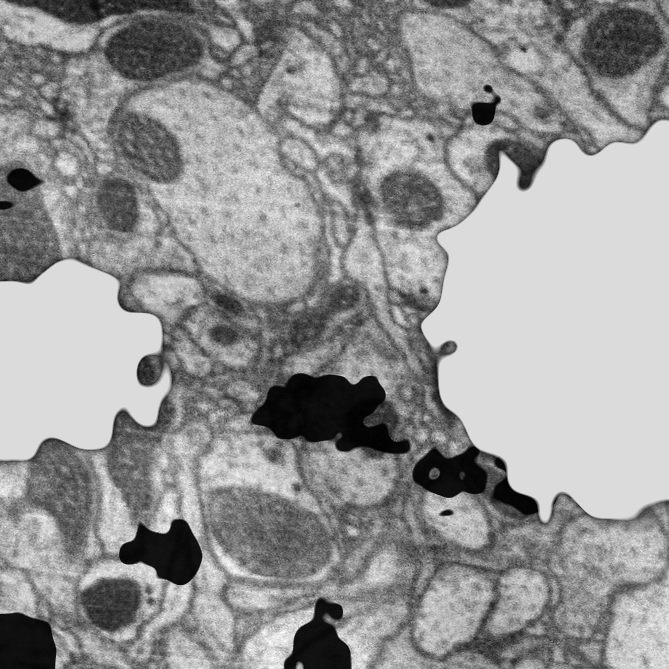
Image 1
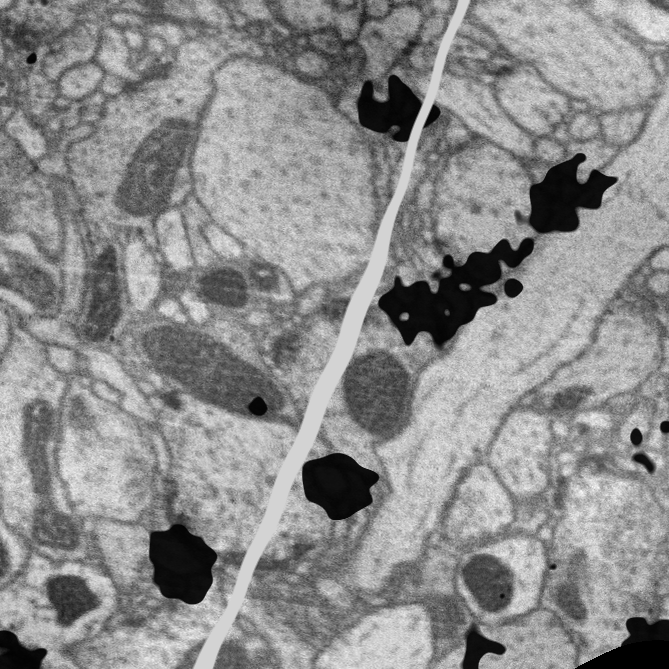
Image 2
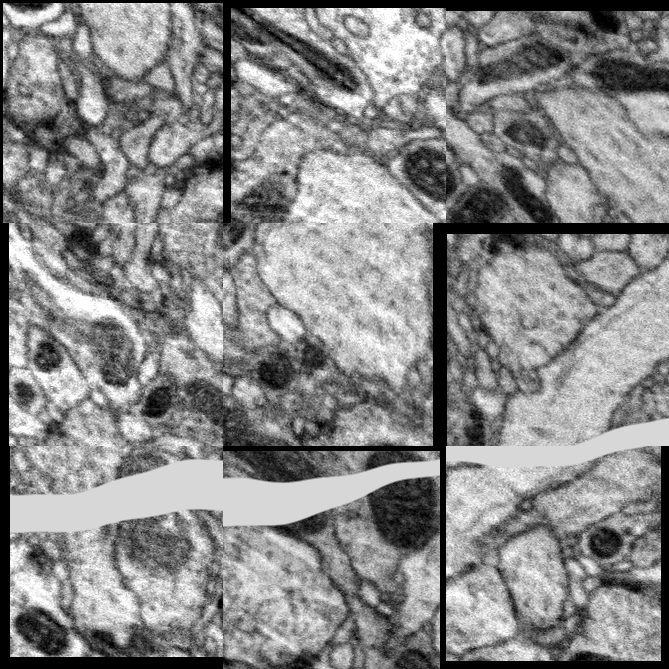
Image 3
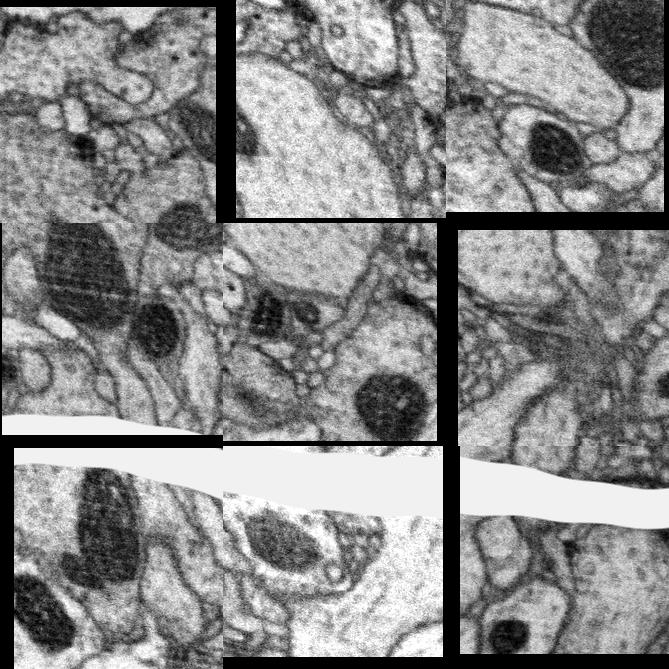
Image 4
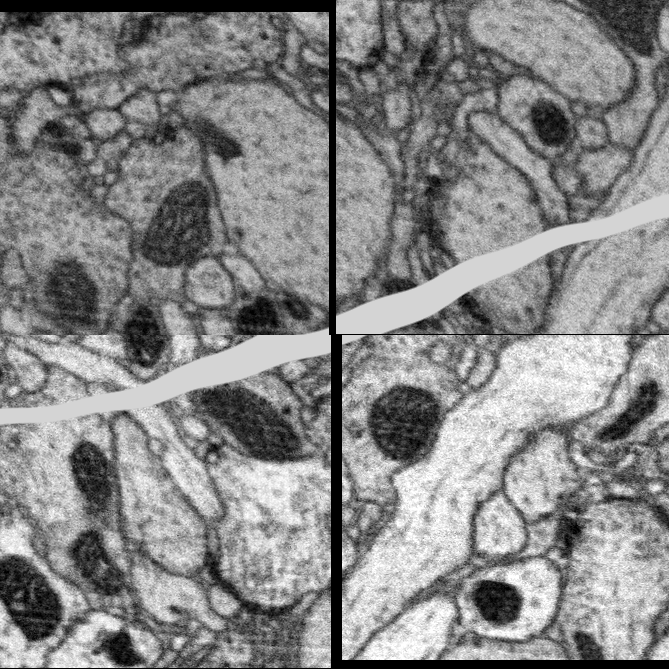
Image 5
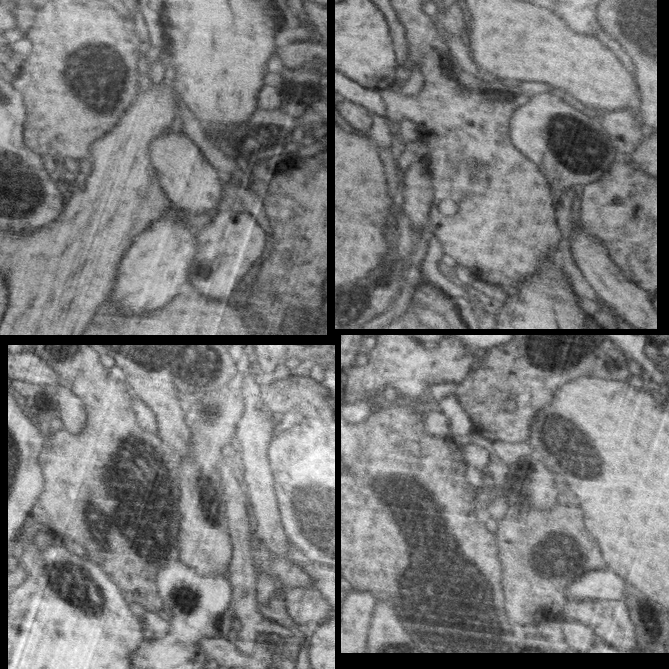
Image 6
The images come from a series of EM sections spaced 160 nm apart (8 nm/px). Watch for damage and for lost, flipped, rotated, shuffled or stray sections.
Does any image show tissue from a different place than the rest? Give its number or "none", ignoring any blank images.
none

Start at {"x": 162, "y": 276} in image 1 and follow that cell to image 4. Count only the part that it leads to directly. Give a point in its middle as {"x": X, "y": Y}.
{"x": 225, "y": 254}

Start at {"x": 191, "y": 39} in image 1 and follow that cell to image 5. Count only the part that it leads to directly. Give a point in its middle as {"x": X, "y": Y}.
{"x": 171, "y": 52}

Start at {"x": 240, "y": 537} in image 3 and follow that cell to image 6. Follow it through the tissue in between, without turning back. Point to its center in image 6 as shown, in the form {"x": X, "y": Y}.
{"x": 323, "y": 469}

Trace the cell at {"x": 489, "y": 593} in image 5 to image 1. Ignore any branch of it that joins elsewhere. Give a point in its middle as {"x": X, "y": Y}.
{"x": 523, "y": 593}

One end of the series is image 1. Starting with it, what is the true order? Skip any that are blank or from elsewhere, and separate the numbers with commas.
1, 6, 4, 5, 2, 3

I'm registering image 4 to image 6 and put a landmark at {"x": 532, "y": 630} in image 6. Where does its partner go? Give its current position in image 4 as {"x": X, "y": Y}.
{"x": 161, "y": 291}

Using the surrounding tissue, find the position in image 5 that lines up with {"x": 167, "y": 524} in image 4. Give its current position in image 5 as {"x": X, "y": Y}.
{"x": 156, "y": 495}

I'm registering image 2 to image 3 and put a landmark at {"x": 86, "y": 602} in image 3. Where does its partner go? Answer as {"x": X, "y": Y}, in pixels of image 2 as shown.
{"x": 10, "y": 509}

